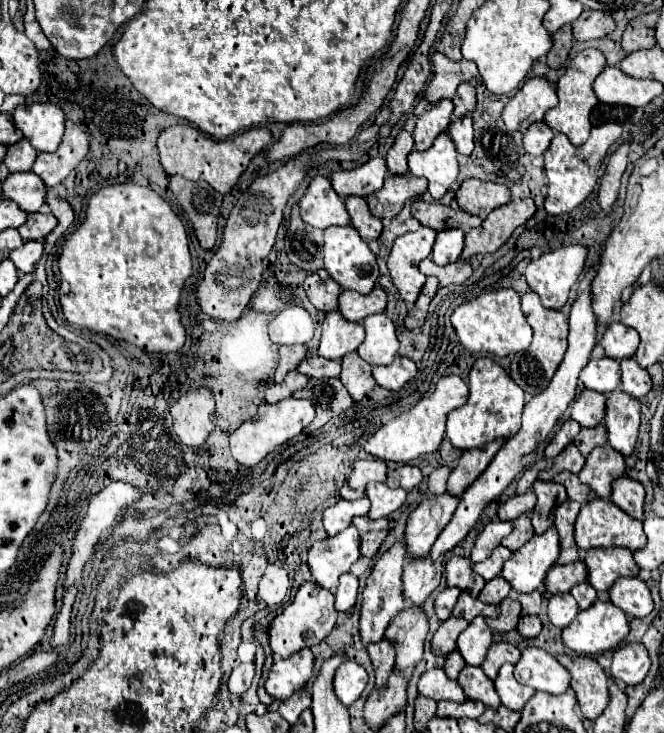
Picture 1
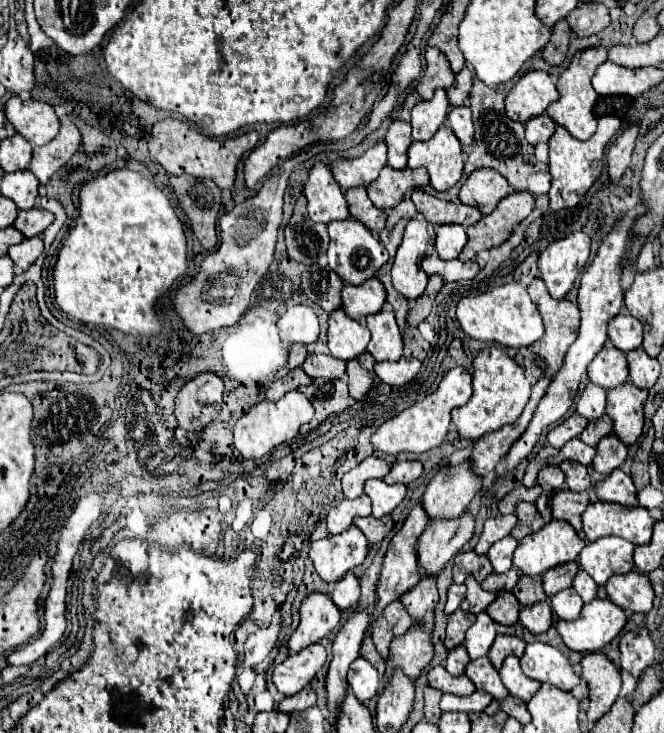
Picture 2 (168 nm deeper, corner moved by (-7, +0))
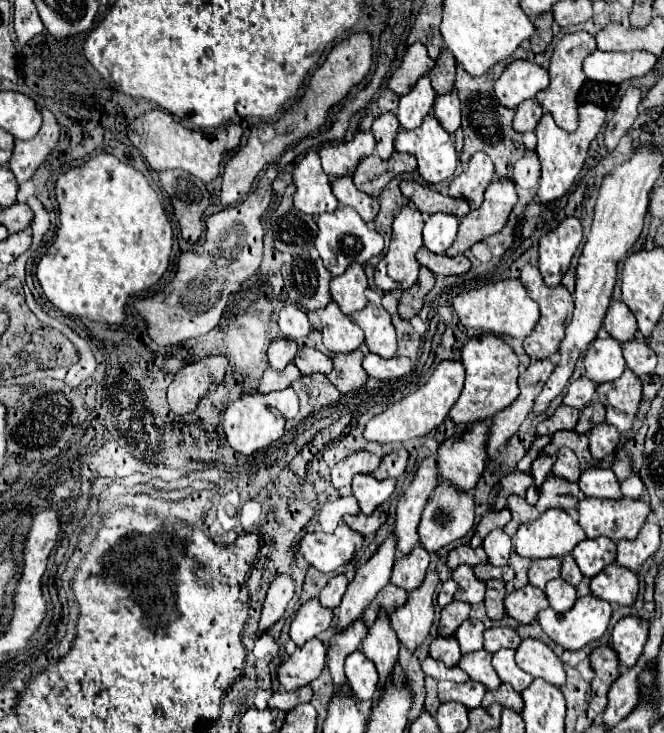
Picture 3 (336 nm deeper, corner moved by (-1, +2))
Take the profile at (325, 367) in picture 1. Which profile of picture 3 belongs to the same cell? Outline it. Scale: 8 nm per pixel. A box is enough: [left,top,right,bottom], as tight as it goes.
[293,348,333,374]

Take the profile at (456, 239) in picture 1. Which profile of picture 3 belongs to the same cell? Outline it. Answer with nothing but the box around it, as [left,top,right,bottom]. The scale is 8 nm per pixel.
[423,214,459,254]

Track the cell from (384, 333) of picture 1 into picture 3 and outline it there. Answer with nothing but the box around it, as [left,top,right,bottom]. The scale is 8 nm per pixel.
[351,302,395,358]

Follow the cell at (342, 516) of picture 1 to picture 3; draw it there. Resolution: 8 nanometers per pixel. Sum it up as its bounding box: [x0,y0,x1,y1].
[319,496,359,532]

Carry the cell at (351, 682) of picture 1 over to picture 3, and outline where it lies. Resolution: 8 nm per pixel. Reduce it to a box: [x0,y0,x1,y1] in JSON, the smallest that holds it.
[345,650,379,700]

